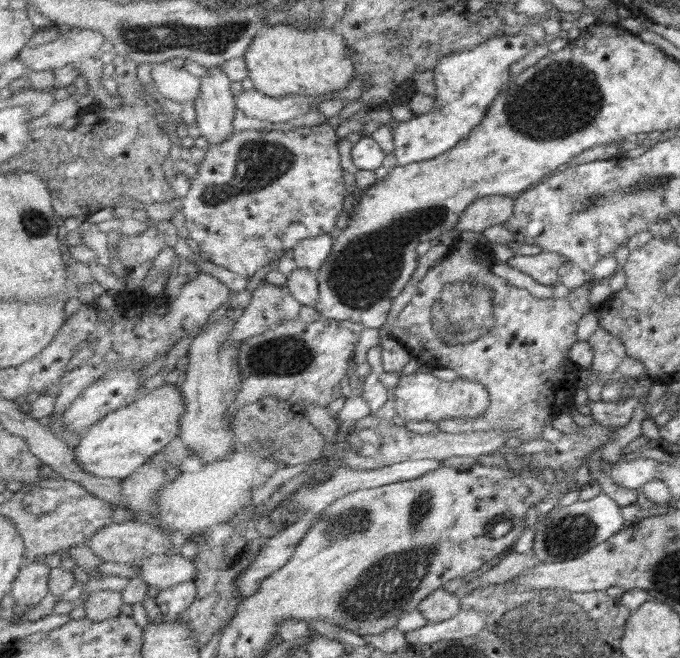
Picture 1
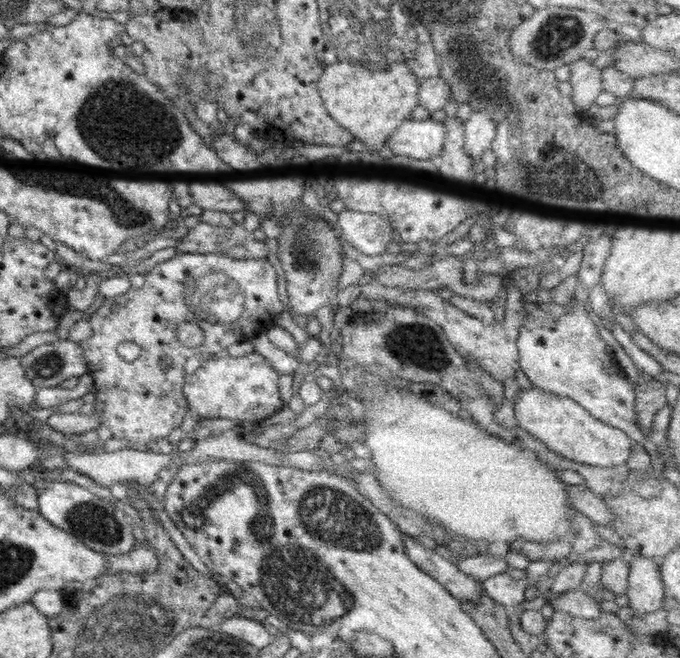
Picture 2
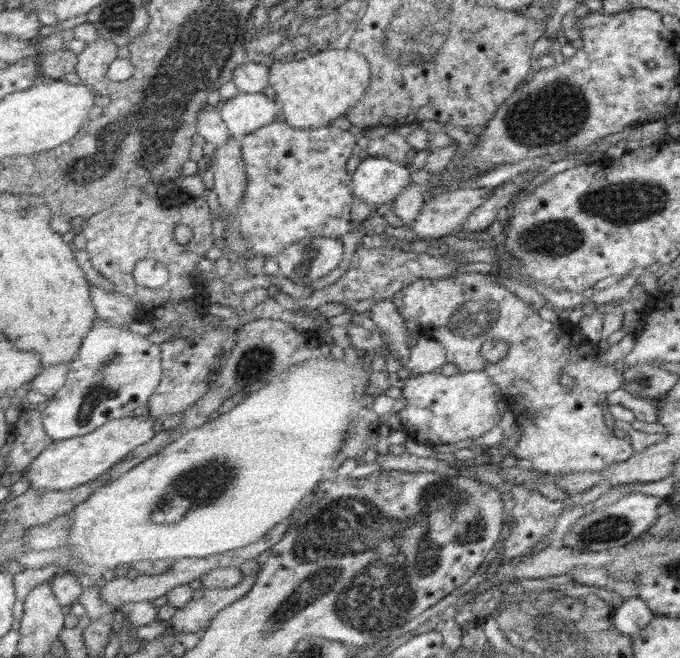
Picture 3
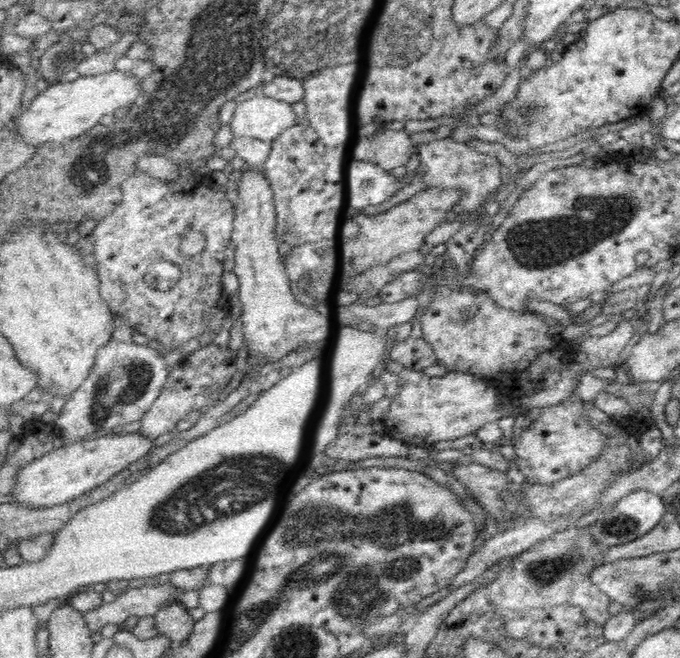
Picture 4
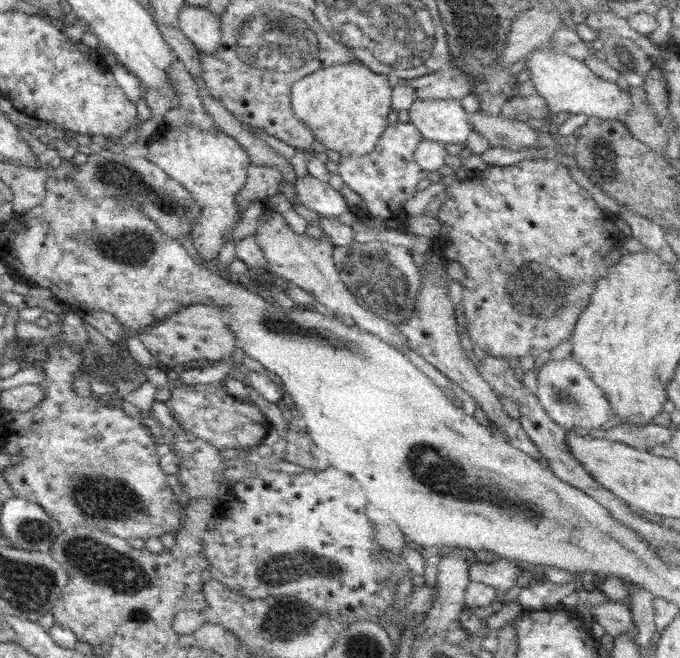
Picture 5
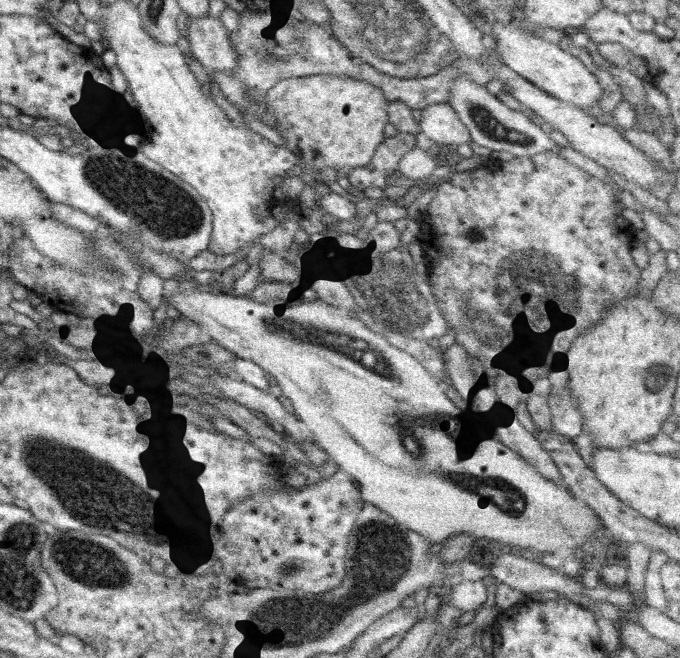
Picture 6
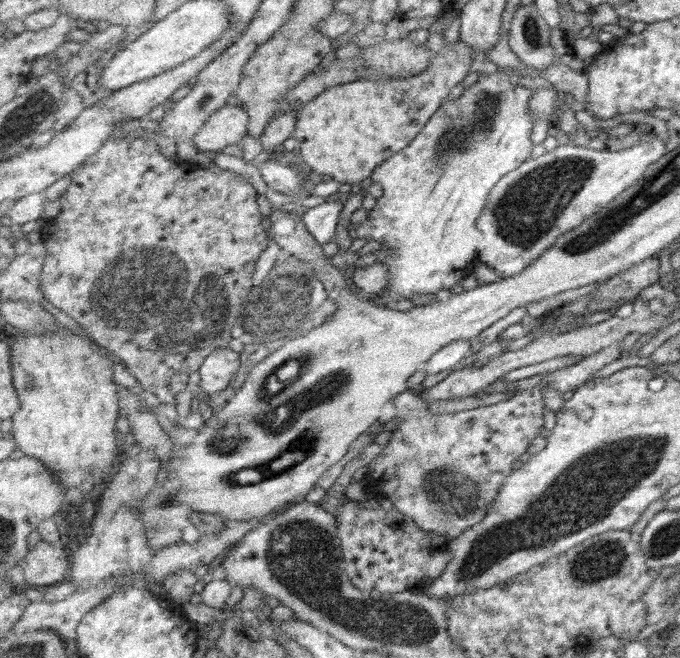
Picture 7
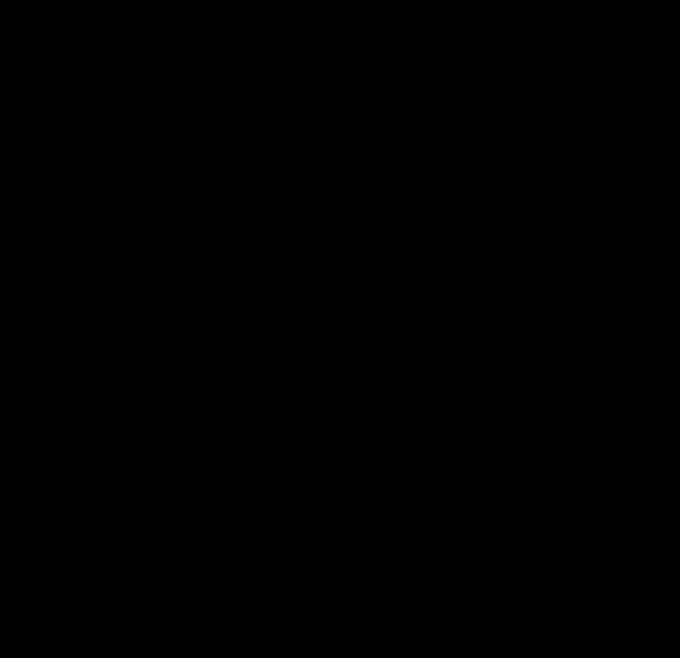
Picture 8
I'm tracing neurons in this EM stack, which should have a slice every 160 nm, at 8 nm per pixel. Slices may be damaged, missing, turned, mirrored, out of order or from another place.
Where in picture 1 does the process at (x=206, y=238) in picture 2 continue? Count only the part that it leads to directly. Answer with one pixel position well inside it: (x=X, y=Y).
(x=543, y=268)

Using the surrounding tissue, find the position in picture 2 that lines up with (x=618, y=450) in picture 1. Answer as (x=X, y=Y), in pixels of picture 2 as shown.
(x=62, y=435)

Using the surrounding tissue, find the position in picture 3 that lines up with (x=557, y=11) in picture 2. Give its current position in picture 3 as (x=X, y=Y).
(x=121, y=1)

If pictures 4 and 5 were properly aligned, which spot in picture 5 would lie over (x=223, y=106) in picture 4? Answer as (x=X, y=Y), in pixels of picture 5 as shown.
(x=472, y=102)

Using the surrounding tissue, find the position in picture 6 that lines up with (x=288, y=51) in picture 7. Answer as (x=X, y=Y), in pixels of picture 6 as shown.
(x=391, y=51)

